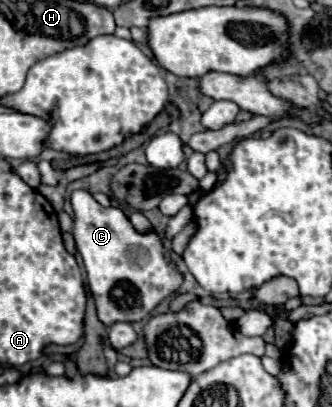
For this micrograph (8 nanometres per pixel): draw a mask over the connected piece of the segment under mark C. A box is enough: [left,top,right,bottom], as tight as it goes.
[72,190,182,328]

